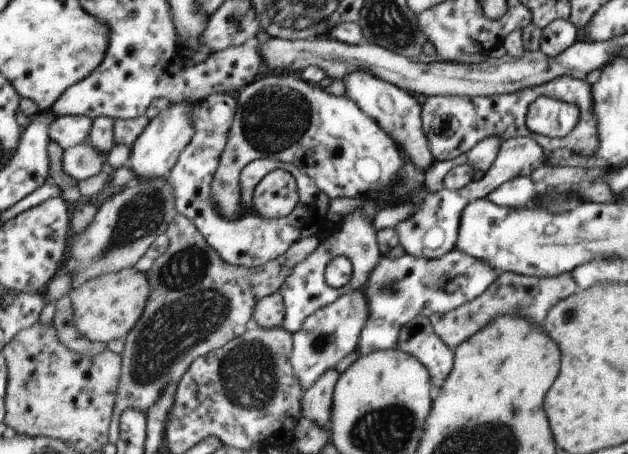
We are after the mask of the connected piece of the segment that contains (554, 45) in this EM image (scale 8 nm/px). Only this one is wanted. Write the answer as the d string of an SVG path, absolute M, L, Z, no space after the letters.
M556 19L541 29L539 50L546 56L556 56L576 41L577 29L568 19Z

